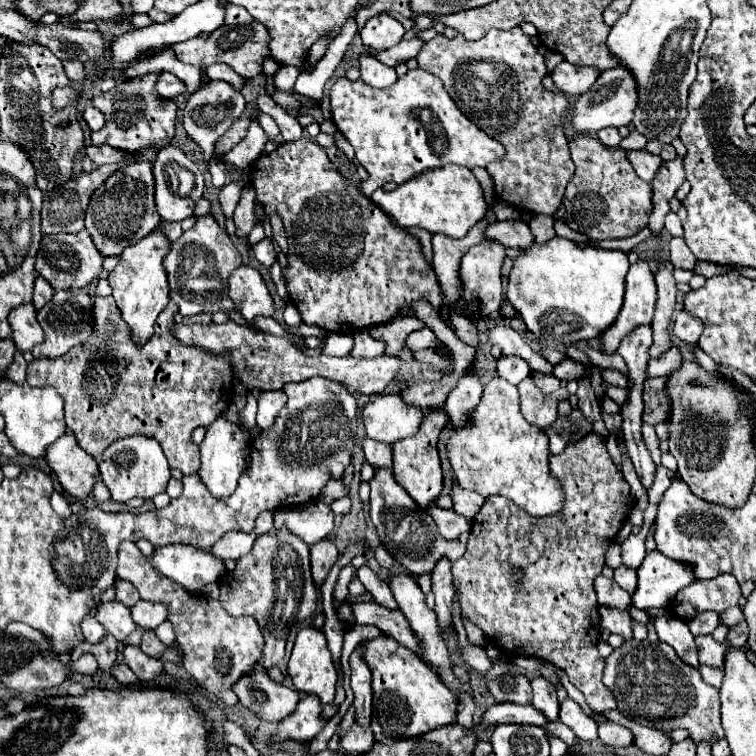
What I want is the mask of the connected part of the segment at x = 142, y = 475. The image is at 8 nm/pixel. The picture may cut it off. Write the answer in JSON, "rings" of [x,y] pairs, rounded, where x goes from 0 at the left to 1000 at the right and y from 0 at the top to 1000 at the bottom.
{"rings":[[[187,574],[152,582],[134,603],[131,624],[134,635],[142,640],[147,651],[147,659],[155,664],[168,664],[173,659],[202,659],[205,653],[218,651],[221,638],[226,632],[226,622],[216,601],[216,593],[208,587],[208,582]]]}

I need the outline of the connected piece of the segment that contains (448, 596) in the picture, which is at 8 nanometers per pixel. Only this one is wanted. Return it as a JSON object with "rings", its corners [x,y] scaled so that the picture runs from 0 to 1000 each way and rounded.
{"rings":[[[581,741],[573,751],[573,783],[575,783],[575,812],[586,833],[597,833],[597,796],[602,788],[599,759],[594,741]]]}

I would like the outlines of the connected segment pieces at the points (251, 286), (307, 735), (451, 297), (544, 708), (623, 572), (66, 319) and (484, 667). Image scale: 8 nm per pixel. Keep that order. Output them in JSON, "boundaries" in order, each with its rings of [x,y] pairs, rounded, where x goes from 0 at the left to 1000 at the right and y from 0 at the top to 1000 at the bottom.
{"boundaries":[[[[316,352],[303,368],[303,392],[313,410],[332,426],[337,418],[361,418],[361,394],[345,368],[332,352]]],[[[406,921],[396,926],[393,937],[369,958],[369,966],[364,971],[364,979],[372,981],[377,976],[388,976],[396,981],[411,981],[430,960],[433,950],[427,950],[427,937],[419,921]]],[[[644,280],[642,291],[623,302],[623,307],[612,315],[597,315],[597,312],[573,312],[573,357],[581,368],[586,392],[591,399],[602,399],[610,394],[610,365],[607,365],[607,349],[610,339],[628,323],[642,317],[644,296],[652,296],[655,280]]],[[[708,897],[702,899],[702,910],[705,910],[705,937],[710,937],[726,955],[739,952],[737,915],[729,907],[729,902],[721,897]]],[[[819,749],[813,751],[813,762],[811,767],[832,786],[837,786],[837,778],[843,778],[843,757],[829,751],[829,749]]],[[[86,384],[86,386],[73,386],[73,392],[49,413],[49,426],[54,429],[60,439],[57,455],[49,455],[49,460],[41,463],[44,474],[75,474],[83,471],[91,460],[110,455],[118,442],[123,439],[120,429],[120,392],[110,384]]],[[[610,825],[610,833],[602,833],[602,841],[604,841],[604,852],[607,852],[607,862],[612,868],[612,873],[618,876],[618,881],[628,889],[634,889],[636,894],[642,894],[647,886],[649,886],[649,873],[647,868],[642,865],[642,857],[636,854],[626,854],[615,839],[615,831]]]]}

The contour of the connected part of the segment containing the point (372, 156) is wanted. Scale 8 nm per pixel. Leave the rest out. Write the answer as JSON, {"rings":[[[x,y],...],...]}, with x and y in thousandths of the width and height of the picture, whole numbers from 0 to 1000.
{"rings":[[[557,90],[541,93],[515,116],[488,116],[488,111],[483,111],[480,106],[462,106],[454,101],[438,114],[435,127],[438,156],[446,172],[470,196],[470,209],[475,212],[475,217],[485,222],[488,235],[478,241],[478,254],[483,262],[491,262],[491,257],[512,241],[533,243],[565,222],[581,222],[591,217],[607,217],[615,222],[644,220],[647,214],[655,214],[668,204],[668,196],[657,185],[644,180],[604,143],[599,130],[586,116],[586,108]]]}

